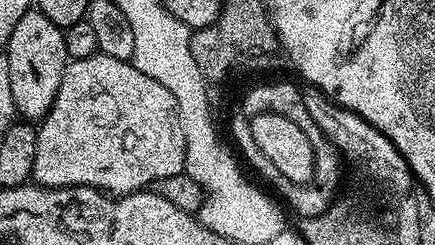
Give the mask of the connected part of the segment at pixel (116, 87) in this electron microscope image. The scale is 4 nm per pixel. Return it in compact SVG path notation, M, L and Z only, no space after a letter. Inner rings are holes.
M104 55L89 56L88 58L80 58L79 60L70 60L67 63L64 74L62 75L62 81L60 86L56 90L56 98L52 102L52 106L48 110L48 114L42 117L40 123L37 125L38 129L38 141L36 142L36 166L34 167L34 174L32 177L33 183L36 185L42 185L46 188L62 188L62 187L92 187L99 191L107 194L113 194L115 197L126 196L130 192L141 192L143 190L149 189L151 186L157 185L159 180L172 180L181 177L184 172L185 166L185 136L184 129L180 126L180 114L177 112L176 98L172 96L171 91L167 87L162 86L160 83L156 82L155 79L150 78L146 74L142 74L136 66L129 60L121 60L120 58L108 58Z

